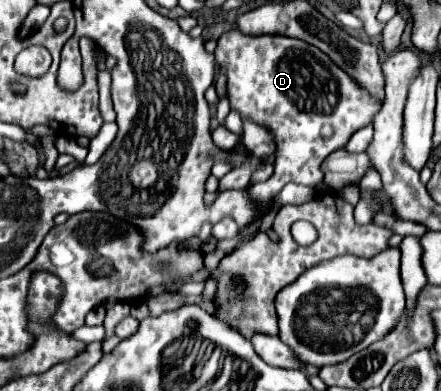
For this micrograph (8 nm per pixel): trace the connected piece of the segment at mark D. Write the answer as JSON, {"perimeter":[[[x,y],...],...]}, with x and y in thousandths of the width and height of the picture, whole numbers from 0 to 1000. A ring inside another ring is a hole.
{"perimeter":[[[524,72],[497,92],[501,102],[488,148],[501,174],[515,179],[515,235],[524,276],[546,286],[546,297],[574,302],[583,317],[610,322],[628,353],[624,394],[624,445],[596,465],[565,481],[565,501],[578,522],[592,522],[583,563],[560,573],[528,609],[492,614],[492,639],[463,655],[465,685],[433,714],[463,721],[492,683],[515,639],[528,639],[556,604],[583,598],[596,558],[615,542],[619,512],[637,481],[655,465],[719,481],[732,471],[728,419],[732,409],[778,379],[787,358],[819,322],[837,317],[859,281],[859,266],[800,210],[769,169],[760,169],[741,138],[723,123],[655,92],[569,92],[542,72]]]}

